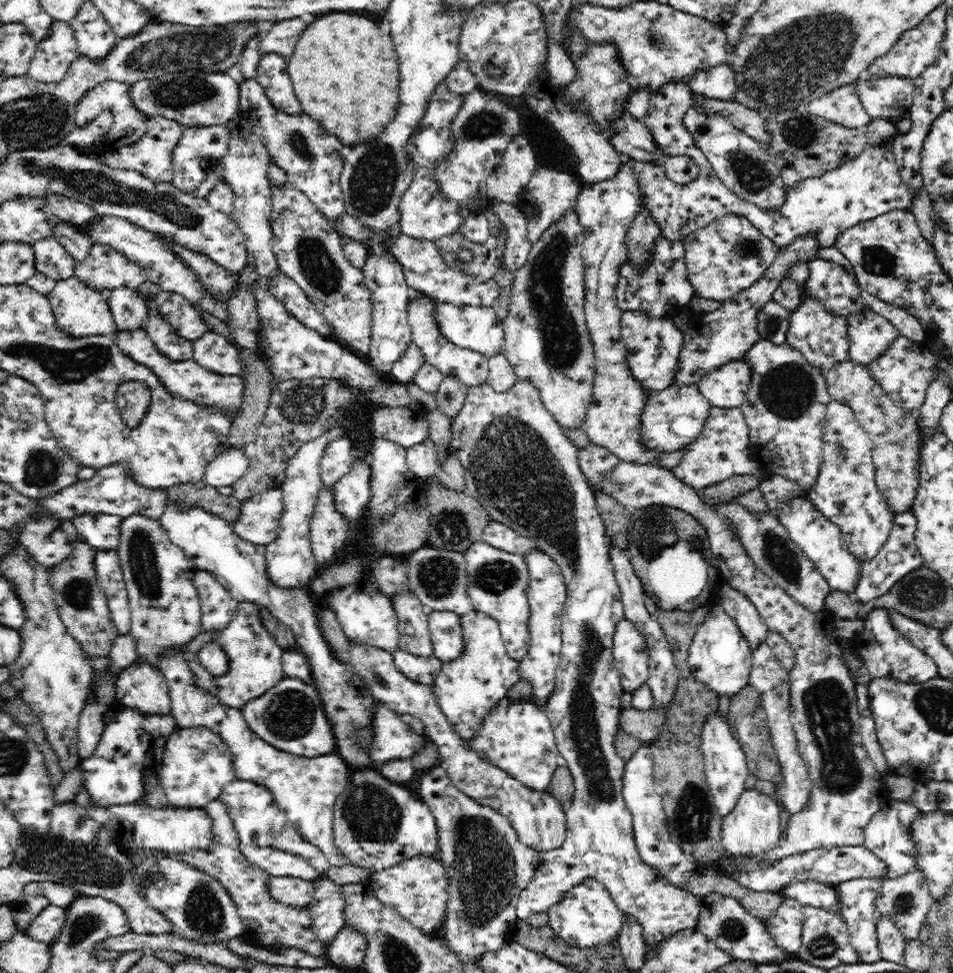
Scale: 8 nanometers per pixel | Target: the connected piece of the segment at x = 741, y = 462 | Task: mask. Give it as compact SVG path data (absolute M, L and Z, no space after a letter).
M712 407L702 432L699 433L698 438L685 445L683 459L671 470L682 483L688 484L701 493L707 487L725 481L734 474L750 472L750 470L746 470L748 444L750 444L749 428L742 409L740 407Z

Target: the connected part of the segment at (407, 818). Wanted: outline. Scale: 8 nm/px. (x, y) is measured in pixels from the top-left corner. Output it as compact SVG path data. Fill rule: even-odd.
M352 770L350 786L334 802L333 832L336 846L349 864L373 872L404 863L408 859L426 856L439 859L437 819L430 807L413 798L403 785L383 778L377 770Z

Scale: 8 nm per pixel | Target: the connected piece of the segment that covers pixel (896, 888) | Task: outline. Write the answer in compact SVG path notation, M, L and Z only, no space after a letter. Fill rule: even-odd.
M918 869L907 872L898 878L884 878L878 898L876 898L877 918L892 919L906 940L916 940L933 901L926 877Z

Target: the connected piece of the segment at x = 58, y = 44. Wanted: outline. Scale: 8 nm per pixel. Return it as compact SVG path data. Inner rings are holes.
M54 20L53 38L37 43L27 75L43 83L60 82L70 63L78 58L78 47L69 23Z

